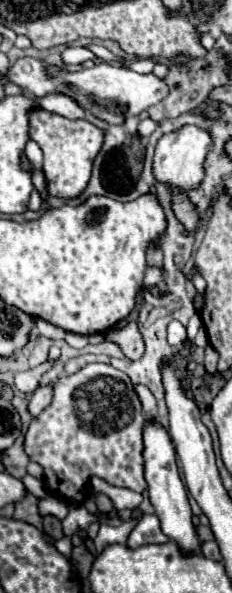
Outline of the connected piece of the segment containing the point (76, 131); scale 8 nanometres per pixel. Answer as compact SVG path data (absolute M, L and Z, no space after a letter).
M44 108L30 110L30 140L34 140L44 152L44 174L50 196L78 198L88 186L92 162L102 148L104 130L88 120L68 120L64 116L46 112Z

